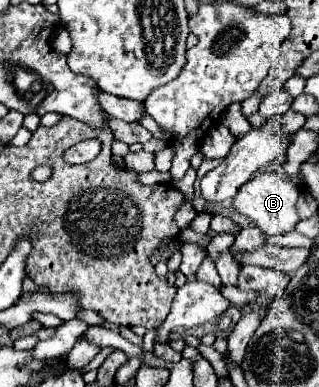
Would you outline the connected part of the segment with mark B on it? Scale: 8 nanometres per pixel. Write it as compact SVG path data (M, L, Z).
M260 172L256 178L252 178L240 186L238 194L234 196L232 208L238 210L240 214L248 216L266 234L286 234L290 230L294 230L296 222L300 220L296 214L298 194L300 194L300 190L290 180L284 180L274 172Z

